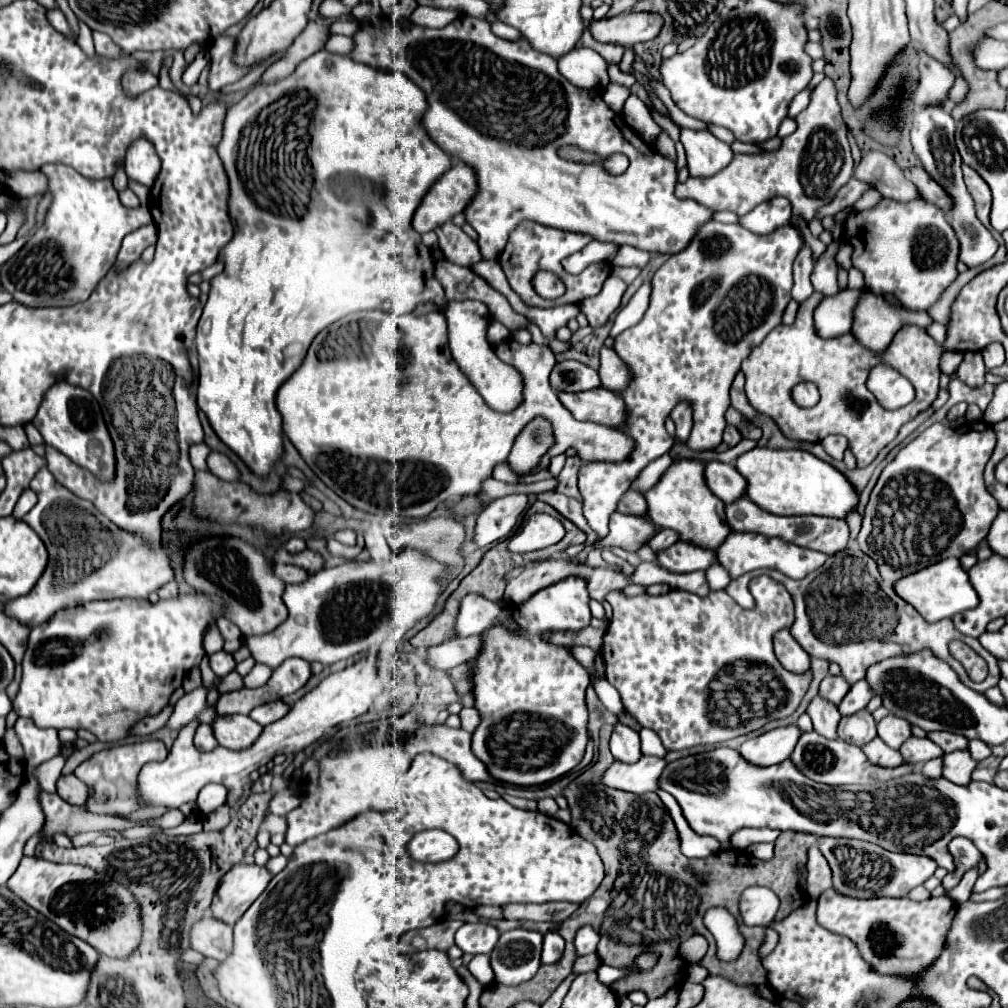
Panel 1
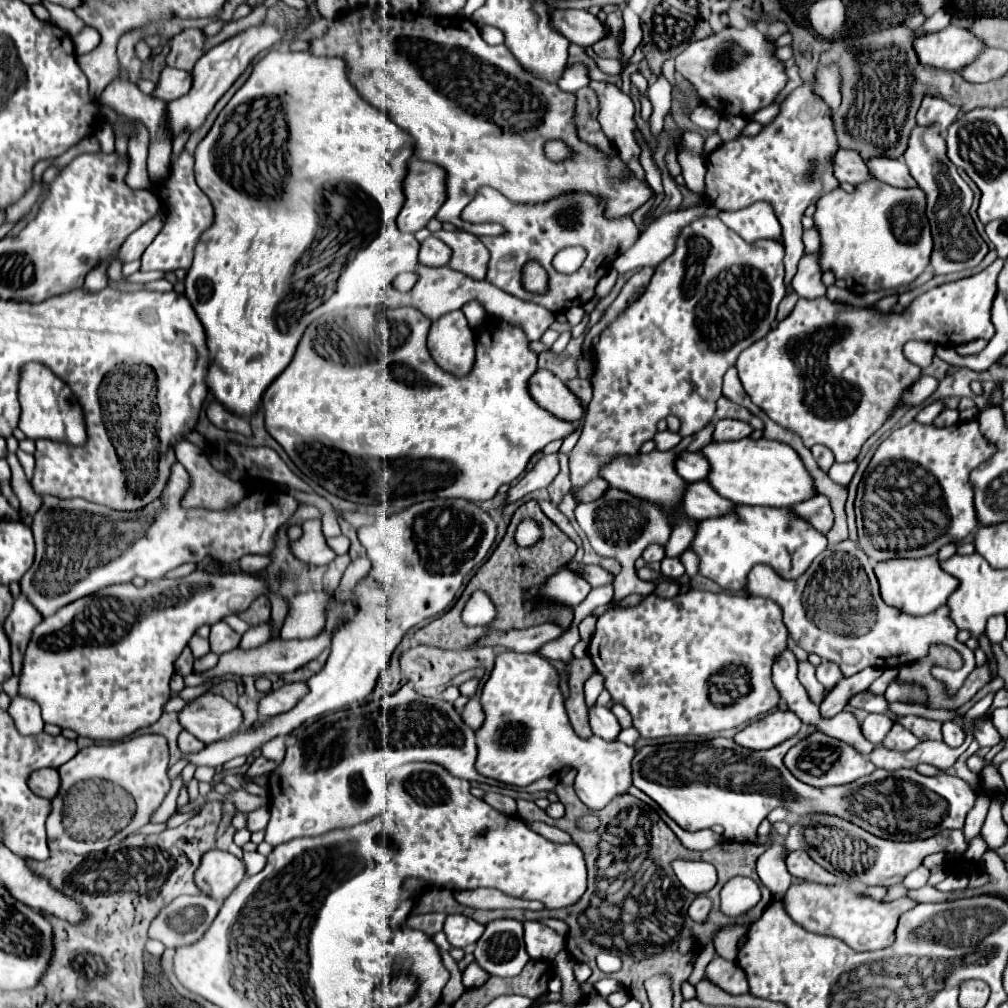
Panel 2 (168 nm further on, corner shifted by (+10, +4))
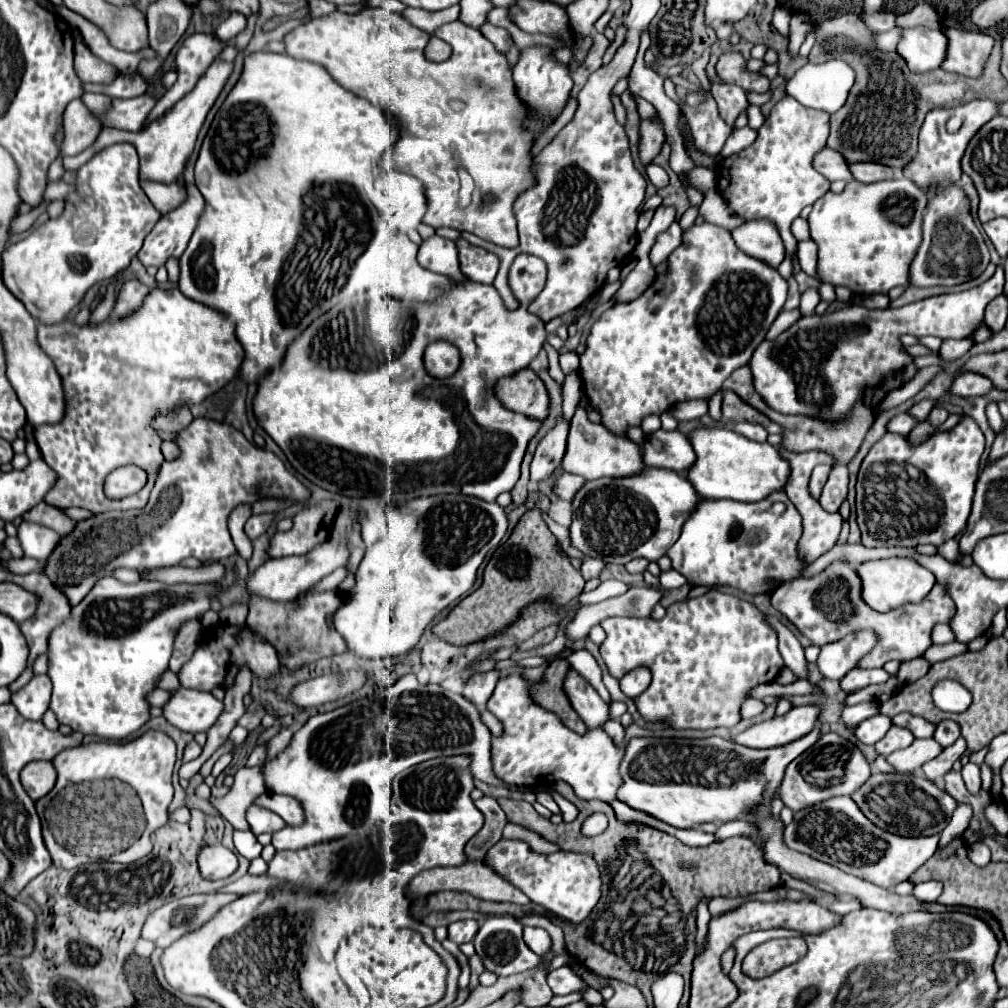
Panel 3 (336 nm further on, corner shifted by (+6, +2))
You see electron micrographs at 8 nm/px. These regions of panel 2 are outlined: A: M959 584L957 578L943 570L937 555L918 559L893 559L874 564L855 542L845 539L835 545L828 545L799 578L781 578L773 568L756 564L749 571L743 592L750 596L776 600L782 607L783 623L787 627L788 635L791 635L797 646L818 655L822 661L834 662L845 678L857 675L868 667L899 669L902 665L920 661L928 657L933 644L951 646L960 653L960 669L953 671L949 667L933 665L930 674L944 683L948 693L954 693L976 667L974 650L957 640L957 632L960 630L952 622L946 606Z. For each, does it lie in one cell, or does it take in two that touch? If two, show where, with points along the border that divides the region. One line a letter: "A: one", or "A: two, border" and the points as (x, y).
A: two, border (875, 564), (873, 572), (880, 596), (890, 605), (913, 615), (925, 614), (945, 605)

